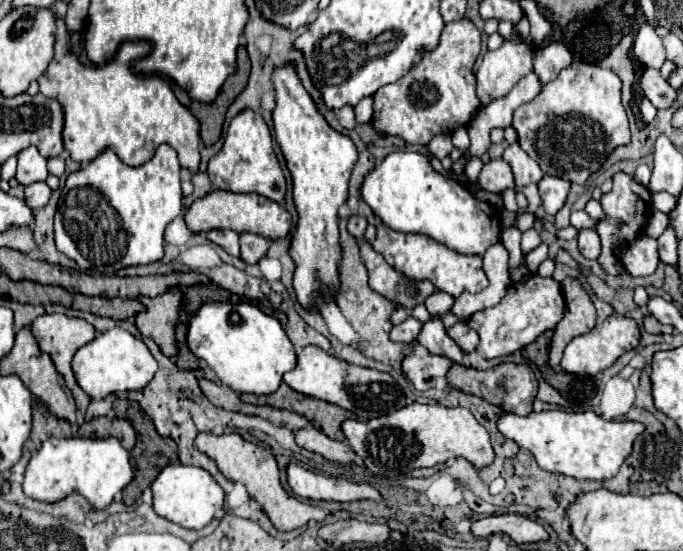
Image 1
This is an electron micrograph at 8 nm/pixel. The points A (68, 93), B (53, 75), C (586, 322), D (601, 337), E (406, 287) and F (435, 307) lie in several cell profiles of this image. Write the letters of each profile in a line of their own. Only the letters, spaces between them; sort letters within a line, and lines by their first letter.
A B
C
D
E
F

